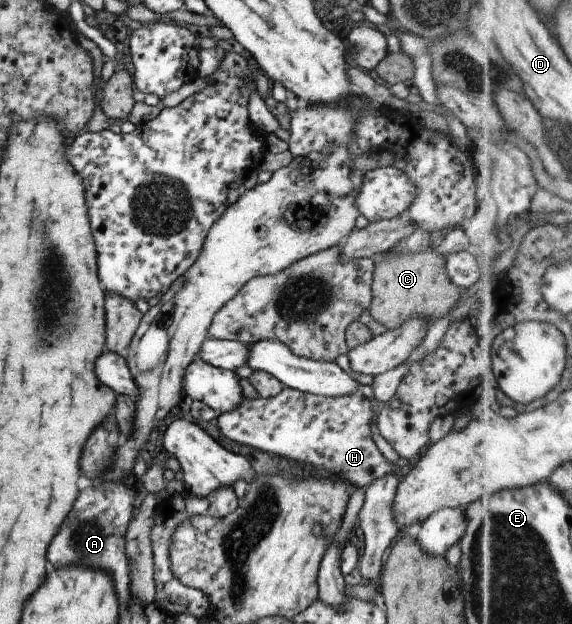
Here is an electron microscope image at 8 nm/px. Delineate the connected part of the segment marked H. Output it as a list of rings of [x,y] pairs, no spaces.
[[[284,387],[269,399],[243,398],[237,407],[216,416],[216,425],[221,435],[235,443],[329,471],[331,475],[349,481],[355,488],[366,488],[396,468],[383,458],[371,440],[371,419],[373,413],[369,401],[359,392],[323,397]]]

